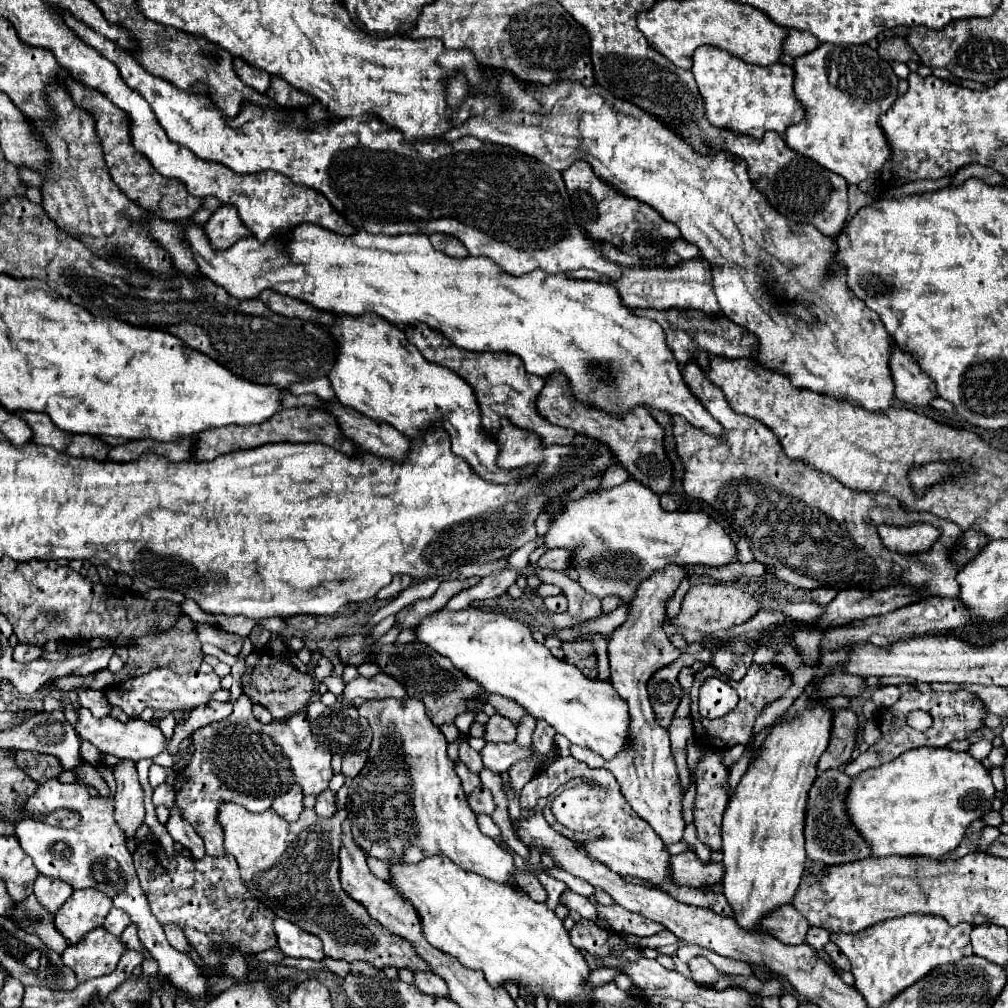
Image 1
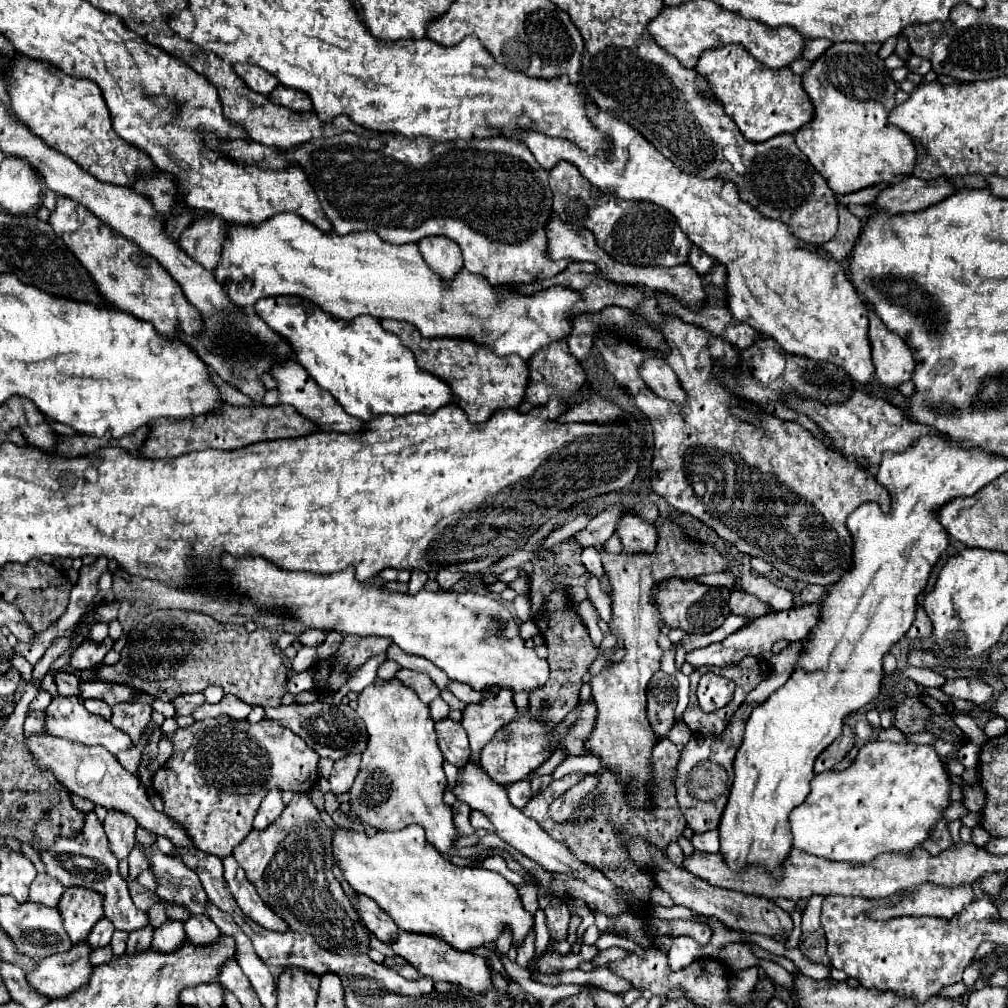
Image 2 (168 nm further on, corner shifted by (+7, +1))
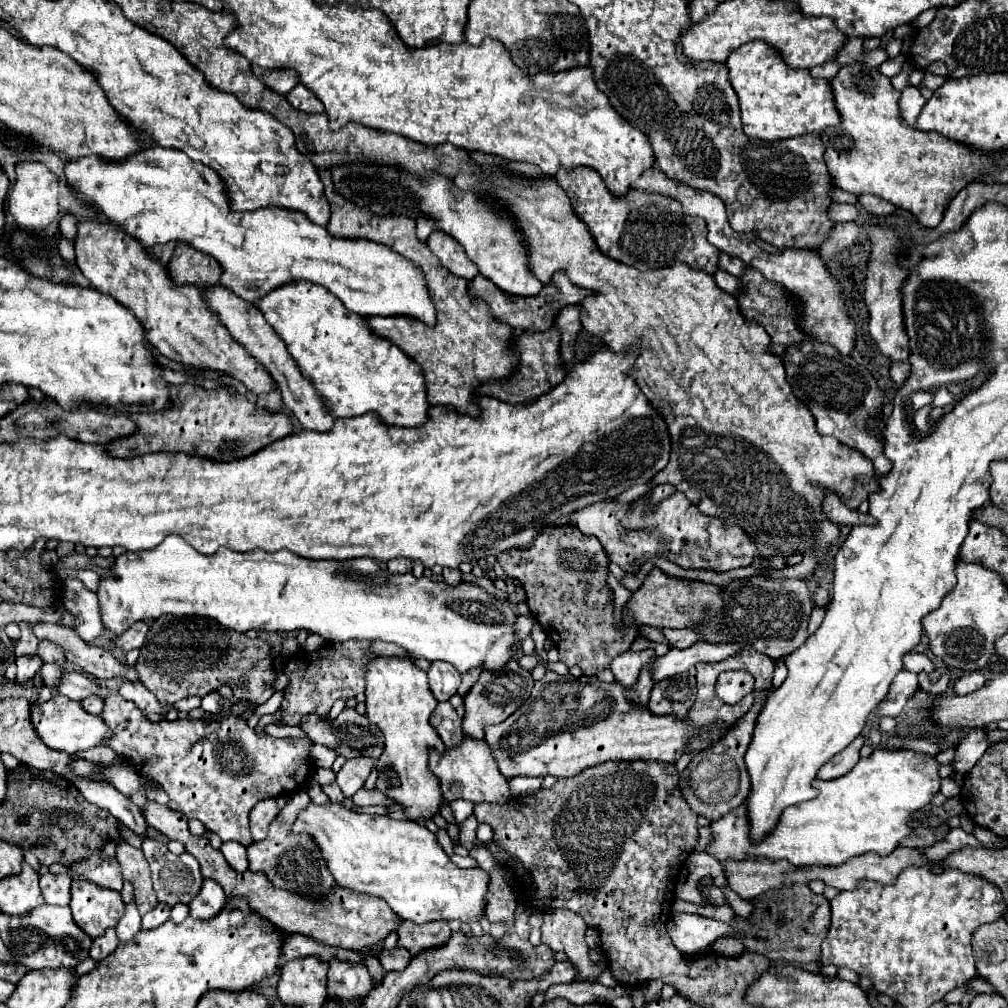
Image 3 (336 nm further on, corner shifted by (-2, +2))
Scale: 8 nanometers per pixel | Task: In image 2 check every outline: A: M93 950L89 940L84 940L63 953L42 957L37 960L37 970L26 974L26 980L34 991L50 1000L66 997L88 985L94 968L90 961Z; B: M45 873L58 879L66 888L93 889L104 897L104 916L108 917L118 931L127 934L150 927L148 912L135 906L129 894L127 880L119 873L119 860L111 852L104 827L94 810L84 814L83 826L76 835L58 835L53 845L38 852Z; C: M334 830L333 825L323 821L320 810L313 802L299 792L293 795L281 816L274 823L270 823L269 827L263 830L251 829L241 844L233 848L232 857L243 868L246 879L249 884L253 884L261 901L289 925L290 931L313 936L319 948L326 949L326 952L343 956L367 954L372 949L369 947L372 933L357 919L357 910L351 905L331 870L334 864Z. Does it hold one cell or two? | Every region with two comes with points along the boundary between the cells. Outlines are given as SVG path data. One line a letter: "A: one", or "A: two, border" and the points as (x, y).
A: one
B: one
C: one

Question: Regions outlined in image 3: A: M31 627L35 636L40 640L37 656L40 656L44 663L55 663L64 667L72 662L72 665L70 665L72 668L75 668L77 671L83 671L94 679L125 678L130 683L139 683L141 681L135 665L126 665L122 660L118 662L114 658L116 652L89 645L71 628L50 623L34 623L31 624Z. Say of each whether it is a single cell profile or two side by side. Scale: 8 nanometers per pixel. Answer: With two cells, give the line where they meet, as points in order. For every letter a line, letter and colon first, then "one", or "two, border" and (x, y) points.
A: two, border (40, 640), (47, 638), (58, 643), (64, 653), (66, 663)

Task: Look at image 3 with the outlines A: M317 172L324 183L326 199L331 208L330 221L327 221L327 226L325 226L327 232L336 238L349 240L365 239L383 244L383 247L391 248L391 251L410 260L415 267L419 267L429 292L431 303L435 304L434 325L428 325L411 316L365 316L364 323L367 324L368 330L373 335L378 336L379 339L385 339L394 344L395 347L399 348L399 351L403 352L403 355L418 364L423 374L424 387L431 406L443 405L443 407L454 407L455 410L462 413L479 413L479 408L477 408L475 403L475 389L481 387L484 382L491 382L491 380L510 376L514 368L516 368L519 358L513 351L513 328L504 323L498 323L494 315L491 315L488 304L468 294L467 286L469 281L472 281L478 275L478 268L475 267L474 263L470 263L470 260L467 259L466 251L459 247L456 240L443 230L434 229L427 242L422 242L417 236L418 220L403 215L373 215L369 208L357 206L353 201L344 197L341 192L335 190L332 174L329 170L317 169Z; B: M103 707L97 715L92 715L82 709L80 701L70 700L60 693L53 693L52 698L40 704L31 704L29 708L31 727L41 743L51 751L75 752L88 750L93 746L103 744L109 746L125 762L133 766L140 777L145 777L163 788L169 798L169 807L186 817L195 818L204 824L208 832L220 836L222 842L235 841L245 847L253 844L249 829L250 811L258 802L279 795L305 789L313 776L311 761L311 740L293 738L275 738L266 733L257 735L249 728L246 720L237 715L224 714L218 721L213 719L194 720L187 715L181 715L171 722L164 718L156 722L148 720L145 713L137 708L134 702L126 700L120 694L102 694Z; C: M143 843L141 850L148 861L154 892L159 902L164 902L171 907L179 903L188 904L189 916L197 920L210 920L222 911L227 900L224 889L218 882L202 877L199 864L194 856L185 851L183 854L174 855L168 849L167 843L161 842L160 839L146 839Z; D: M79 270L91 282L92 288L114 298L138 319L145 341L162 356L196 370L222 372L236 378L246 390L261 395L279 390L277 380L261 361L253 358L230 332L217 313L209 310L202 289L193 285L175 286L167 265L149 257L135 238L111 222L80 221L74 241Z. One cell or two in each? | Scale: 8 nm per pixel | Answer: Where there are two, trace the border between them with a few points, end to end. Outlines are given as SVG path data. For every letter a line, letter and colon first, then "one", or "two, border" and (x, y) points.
A: two, border (427, 242), (429, 250), (451, 274), (468, 281)
B: two, border (97, 715), (110, 731), (101, 743)
C: two, border (205, 878), (201, 882), (199, 890), (188, 904)
D: one

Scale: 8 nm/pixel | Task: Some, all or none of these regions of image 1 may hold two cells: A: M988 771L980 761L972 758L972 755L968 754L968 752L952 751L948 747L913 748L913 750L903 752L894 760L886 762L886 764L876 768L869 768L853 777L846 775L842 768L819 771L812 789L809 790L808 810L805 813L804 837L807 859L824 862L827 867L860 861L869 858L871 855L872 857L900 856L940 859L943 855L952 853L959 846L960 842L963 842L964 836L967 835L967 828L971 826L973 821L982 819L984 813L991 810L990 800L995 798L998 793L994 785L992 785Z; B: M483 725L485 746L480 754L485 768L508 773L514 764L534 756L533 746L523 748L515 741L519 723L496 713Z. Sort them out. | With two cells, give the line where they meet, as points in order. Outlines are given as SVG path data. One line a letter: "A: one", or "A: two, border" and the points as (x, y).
A: two, border (852, 777), (845, 797), (846, 814), (851, 825), (870, 847), (871, 854)
B: two, border (514, 741), (489, 741), (485, 743)

